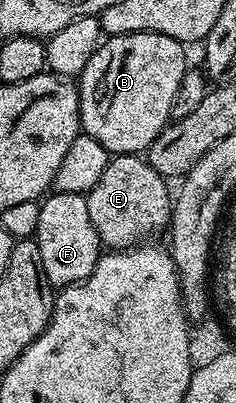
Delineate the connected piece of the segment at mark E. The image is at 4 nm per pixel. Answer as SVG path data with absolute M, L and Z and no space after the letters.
M140 154L136 155L114 155L109 160L107 169L103 169L103 177L99 177L99 181L95 181L95 185L88 193L87 196L87 213L91 213L91 225L95 225L95 233L99 238L101 238L102 244L109 249L132 249L142 242L141 239L144 235L149 235L152 231L157 231L161 226L164 228L166 224L170 222L171 219L171 187L167 184L166 176L161 175L160 173L150 165L148 158L142 157Z

